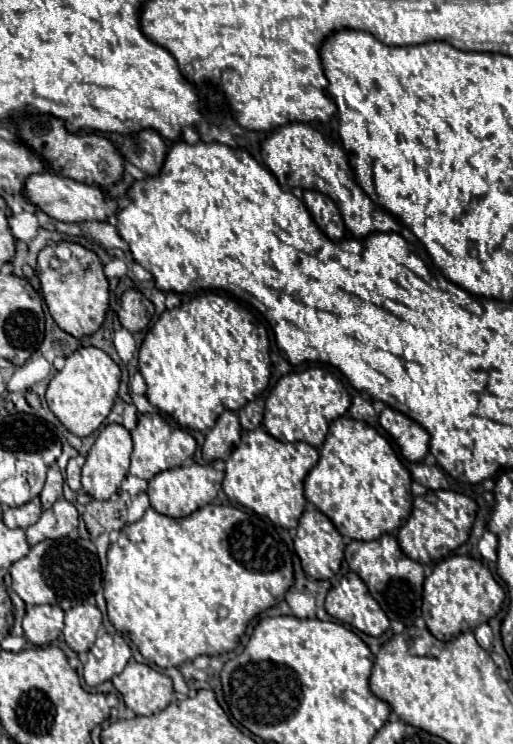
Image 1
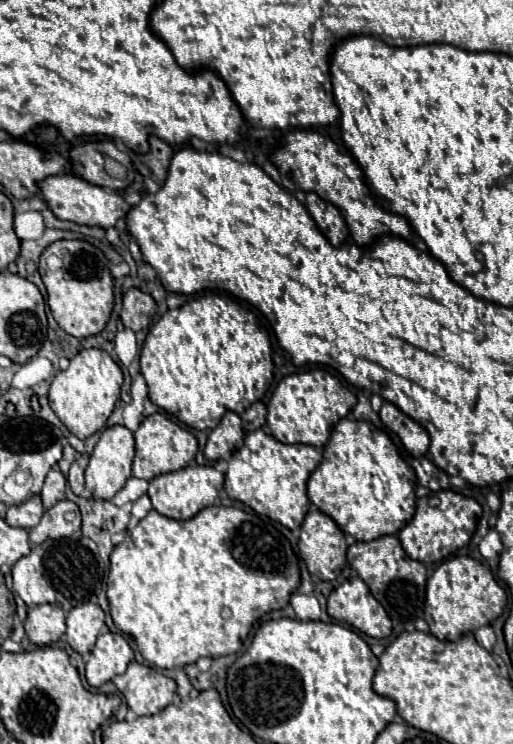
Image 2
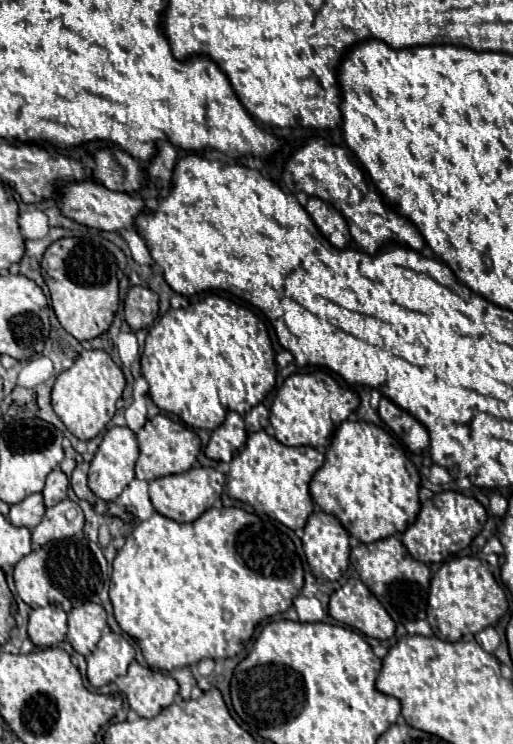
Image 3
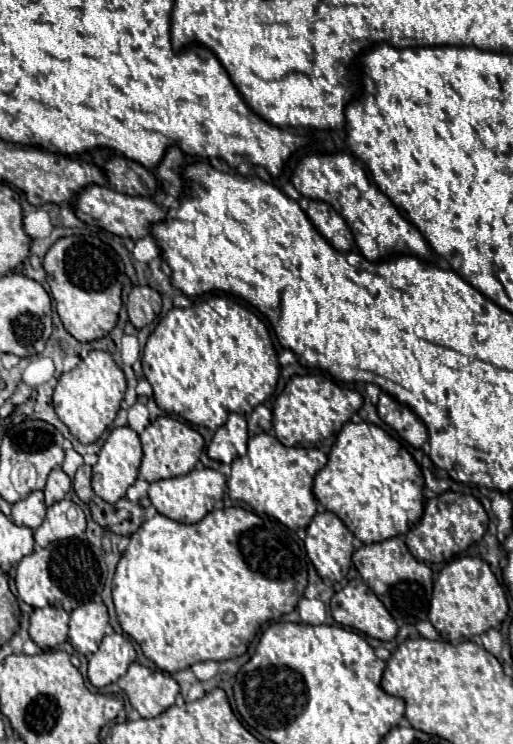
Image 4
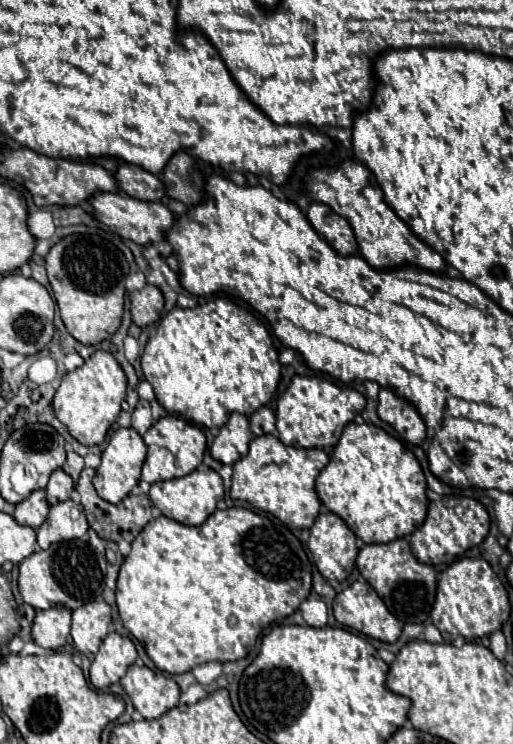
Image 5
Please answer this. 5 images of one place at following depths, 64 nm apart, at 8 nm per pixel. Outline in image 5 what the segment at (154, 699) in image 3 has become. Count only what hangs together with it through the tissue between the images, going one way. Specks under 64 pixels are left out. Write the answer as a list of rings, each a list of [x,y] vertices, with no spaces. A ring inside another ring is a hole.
[[[136,664],[128,668],[126,676],[120,680],[120,686],[146,720],[166,714],[178,704],[180,696],[180,688],[172,678],[166,678],[162,672],[154,672],[146,666],[140,668]]]

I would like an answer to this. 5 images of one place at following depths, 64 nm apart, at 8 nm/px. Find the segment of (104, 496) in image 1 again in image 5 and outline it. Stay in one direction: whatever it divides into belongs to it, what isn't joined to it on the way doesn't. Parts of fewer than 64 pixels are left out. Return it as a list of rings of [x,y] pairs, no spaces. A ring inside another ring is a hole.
[[[118,428],[108,440],[108,446],[102,452],[102,462],[96,468],[96,476],[92,480],[98,496],[112,504],[122,502],[128,496],[128,492],[138,484],[144,460],[146,460],[146,444],[142,436],[134,428]]]

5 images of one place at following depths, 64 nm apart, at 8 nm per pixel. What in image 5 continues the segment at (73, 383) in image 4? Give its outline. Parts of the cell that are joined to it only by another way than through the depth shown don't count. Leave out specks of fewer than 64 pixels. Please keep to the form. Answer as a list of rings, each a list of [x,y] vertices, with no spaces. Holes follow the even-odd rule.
[[[96,350],[80,368],[64,374],[60,388],[54,394],[56,418],[84,446],[102,444],[110,426],[120,414],[120,404],[126,398],[126,376],[110,352]]]

